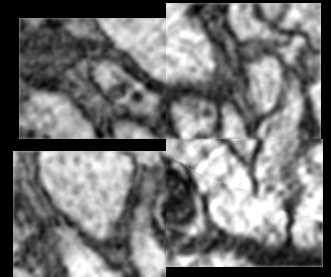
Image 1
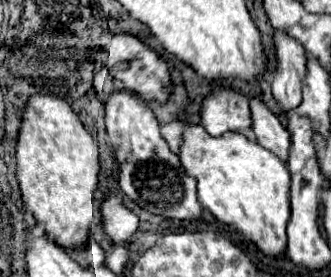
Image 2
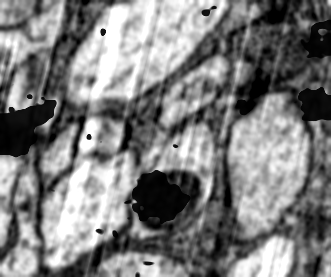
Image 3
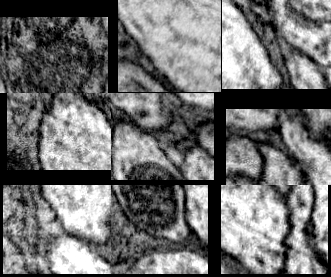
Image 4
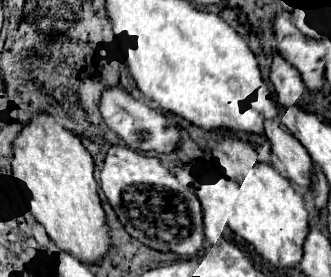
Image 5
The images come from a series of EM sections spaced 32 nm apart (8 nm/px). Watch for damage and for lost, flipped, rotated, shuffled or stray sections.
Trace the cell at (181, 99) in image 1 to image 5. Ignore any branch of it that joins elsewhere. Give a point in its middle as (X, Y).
(239, 162)

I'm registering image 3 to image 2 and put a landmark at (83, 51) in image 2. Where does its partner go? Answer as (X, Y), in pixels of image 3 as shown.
(250, 33)

